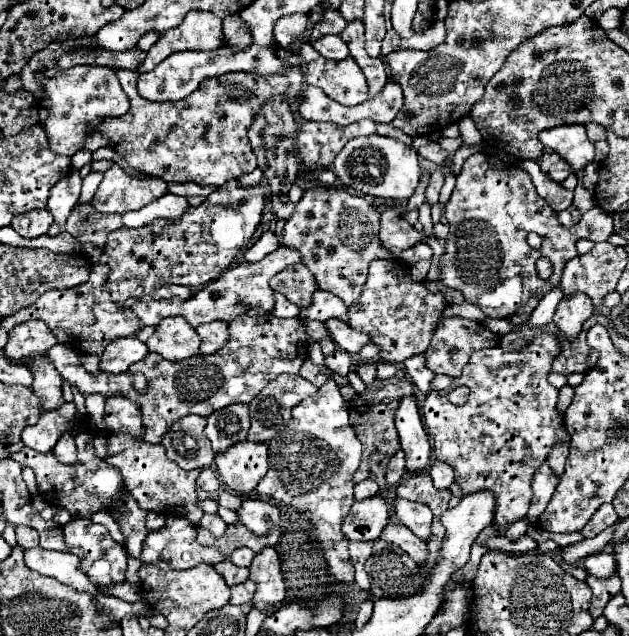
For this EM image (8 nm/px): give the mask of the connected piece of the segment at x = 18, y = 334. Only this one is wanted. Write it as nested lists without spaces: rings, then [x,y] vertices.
[[[28,321],[20,327],[14,327],[8,335],[10,337],[4,351],[10,359],[28,357],[34,353],[46,353],[56,343],[52,331],[46,327],[46,323],[40,321]]]

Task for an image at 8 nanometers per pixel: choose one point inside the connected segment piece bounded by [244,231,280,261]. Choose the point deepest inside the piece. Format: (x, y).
(267, 243)

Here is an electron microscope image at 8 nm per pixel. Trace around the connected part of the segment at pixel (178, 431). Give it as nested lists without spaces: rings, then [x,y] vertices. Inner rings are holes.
[[[200,415],[180,417],[162,437],[168,459],[178,463],[182,469],[202,469],[214,461],[214,451],[204,435],[206,419]]]

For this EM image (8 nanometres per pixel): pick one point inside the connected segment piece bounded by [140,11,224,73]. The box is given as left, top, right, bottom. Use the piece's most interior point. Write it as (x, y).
(199, 30)

